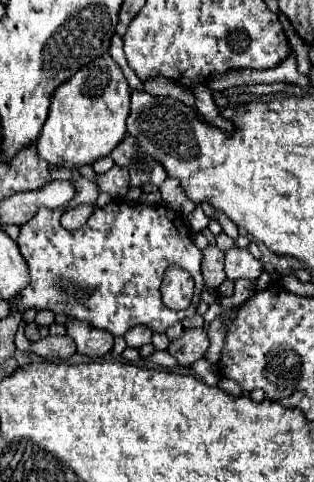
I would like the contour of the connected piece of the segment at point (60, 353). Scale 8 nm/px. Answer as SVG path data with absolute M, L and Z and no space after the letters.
M21 321L18 332L16 332L16 348L18 350L30 350L44 358L70 358L76 352L76 344L70 336L46 336L44 340L28 342L24 338L24 327L25 323Z

